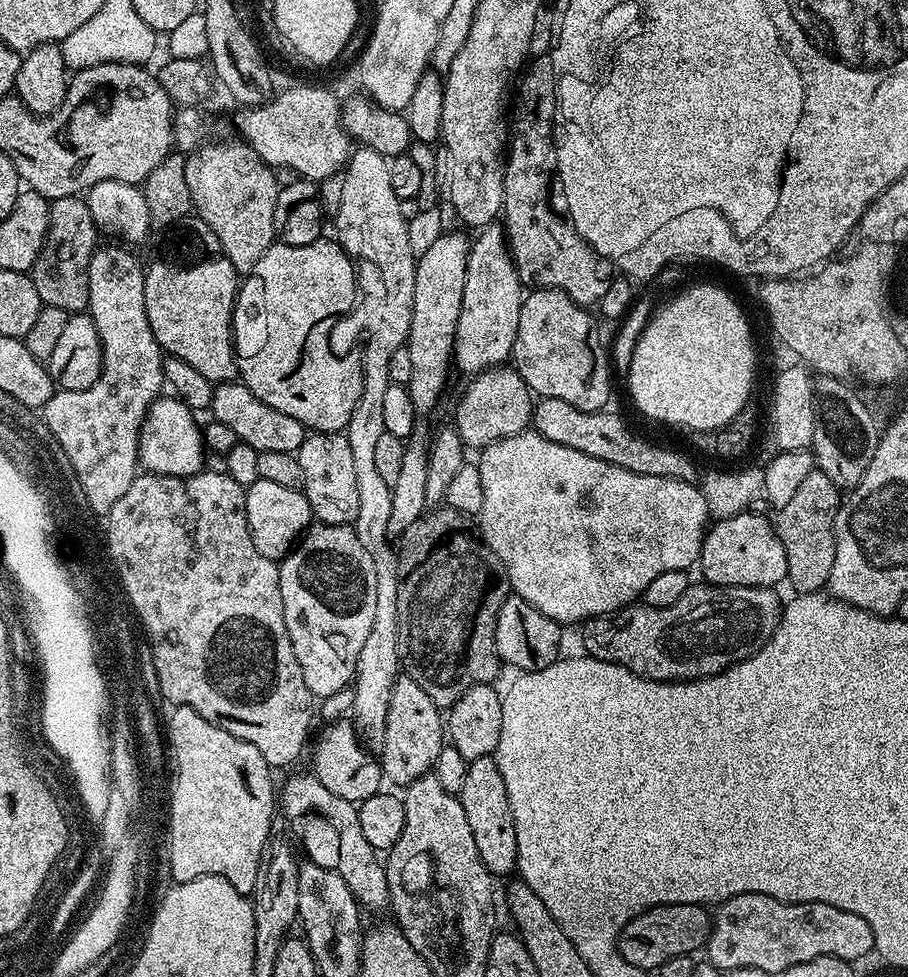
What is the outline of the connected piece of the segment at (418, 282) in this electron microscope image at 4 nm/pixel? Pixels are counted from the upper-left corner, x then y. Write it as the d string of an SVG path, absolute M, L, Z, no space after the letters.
M445 230L426 254L416 262L414 310L406 345L410 354L410 374L406 385L417 417L428 416L440 404L440 395L448 384L448 371L454 368L454 338L458 330L458 310L462 310L462 286L466 286L466 262L469 237Z

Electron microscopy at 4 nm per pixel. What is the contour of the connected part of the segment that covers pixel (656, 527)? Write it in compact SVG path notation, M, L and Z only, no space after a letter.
M525 430L514 434L510 438L502 438L498 442L494 442L486 449L479 453L478 467L482 474L482 510L478 514L478 527L484 538L484 543L487 544L488 549L491 550L493 557L498 561L499 567L502 569L503 575L507 576L511 591L517 596L521 596L527 604L534 606L542 614L546 614L546 618L555 620L561 626L567 624L579 625L585 620L589 620L592 616L605 616L611 612L617 613L620 609L627 606L627 604L635 604L641 599L646 590L646 586L650 586L650 582L654 582L654 578L658 578L658 574L666 574L666 570L688 570L699 561L700 551L704 545L704 537L706 529L710 524L710 515L706 504L706 498L703 497L701 489L695 483L687 480L675 480L674 478L658 478L650 474L634 474L630 470L626 470L622 466L614 466L605 460L598 458L590 458L590 454L582 454L582 450L570 450L570 446L558 446L558 442L550 442L550 438L542 438L542 434L538 434L534 430Z

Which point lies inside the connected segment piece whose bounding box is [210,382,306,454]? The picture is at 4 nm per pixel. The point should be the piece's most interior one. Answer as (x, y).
(263, 428)

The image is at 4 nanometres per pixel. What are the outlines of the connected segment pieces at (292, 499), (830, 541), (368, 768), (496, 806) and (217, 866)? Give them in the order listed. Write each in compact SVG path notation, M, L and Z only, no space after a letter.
M261 479L247 485L244 513L254 546L258 546L258 554L277 562L292 551L314 520L310 502L300 488L282 486L278 482L266 482Z
M813 468L797 491L786 502L786 506L780 508L774 518L774 527L778 533L783 549L787 554L787 581L792 582L797 593L818 592L827 587L831 567L834 566L834 550L836 549L836 516L842 502L842 494L830 478L817 468Z
M341 718L323 725L320 737L311 745L312 765L311 771L330 790L330 794L338 794L338 798L346 798L354 805L359 805L361 800L370 798L382 788L382 769L379 759L372 756L363 748L358 728L351 719Z
M483 756L471 761L466 770L466 782L458 794L462 802L462 810L466 810L466 822L470 822L470 834L474 834L474 846L478 846L478 854L493 877L511 877L516 872L518 858L518 838L514 834L514 814L510 810L510 798L506 794L506 782L502 782L502 774L498 770L492 756Z
M188 710L186 713L180 711L177 717L172 718L170 720L170 736L172 738L172 753L178 761L178 783L174 795L175 805L172 807L172 813L170 814L170 870L173 879L178 884L185 884L203 876L221 876L226 882L230 882L230 886L234 886L234 890L245 894L255 892L260 862L265 859L266 849L270 844L268 835L272 832L272 811L275 813L278 808L278 796L274 788L272 792L273 769L269 768L266 758L262 758L262 754L258 754L258 746L230 734L226 729L219 732L213 723L205 723L200 720L195 711Z

